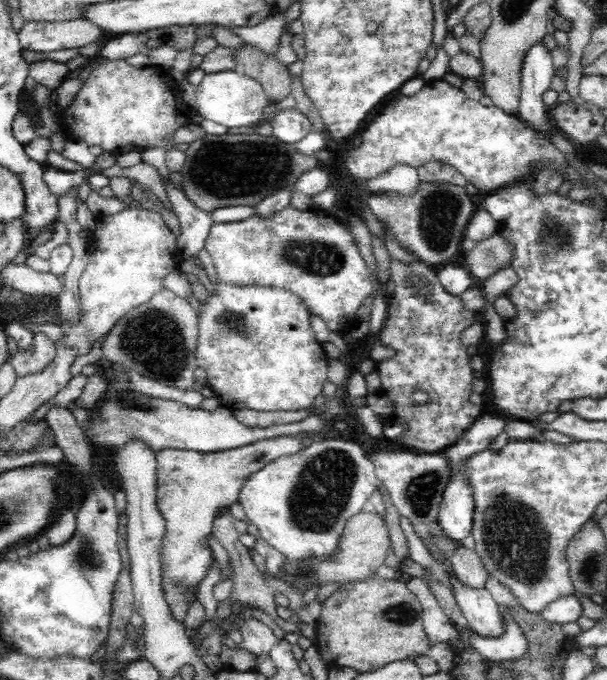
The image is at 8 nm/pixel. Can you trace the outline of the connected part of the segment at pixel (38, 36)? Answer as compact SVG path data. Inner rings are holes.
M85 19L29 21L17 33L21 48L43 53L86 46L99 36L105 36L104 32Z

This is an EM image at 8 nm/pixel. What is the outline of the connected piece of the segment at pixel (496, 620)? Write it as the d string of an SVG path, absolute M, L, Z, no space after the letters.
M446 552L435 559L445 568L450 590L467 624L474 628L480 637L502 637L505 628L502 627L500 610L492 595L485 588L470 588L459 582L449 556L450 553Z

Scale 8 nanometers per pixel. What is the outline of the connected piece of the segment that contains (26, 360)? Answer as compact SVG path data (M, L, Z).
M34 332L32 334L32 344L28 349L18 350L11 355L11 364L17 378L24 378L30 374L36 374L50 366L56 358L58 348L55 342L44 332Z

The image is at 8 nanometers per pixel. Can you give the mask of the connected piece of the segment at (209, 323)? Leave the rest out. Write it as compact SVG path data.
M218 284L216 296L204 303L200 322L200 338L196 346L195 361L208 373L208 383L222 407L232 410L248 409L257 412L292 411L308 409L321 395L327 383L327 358L321 343L310 329L309 310L293 291L278 287Z

